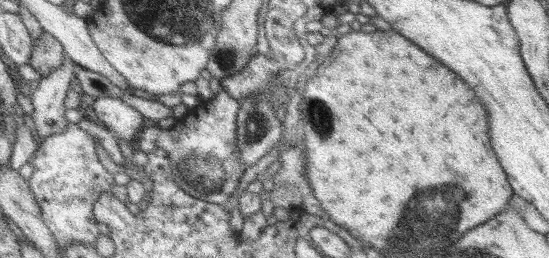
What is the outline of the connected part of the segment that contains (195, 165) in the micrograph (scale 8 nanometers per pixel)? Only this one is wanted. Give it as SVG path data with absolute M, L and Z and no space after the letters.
M224 90L212 99L200 99L172 128L143 128L134 141L139 149L136 151L148 152L160 147L169 157L176 184L194 198L223 206L239 186L246 170L236 146L236 118L240 106L241 103Z

